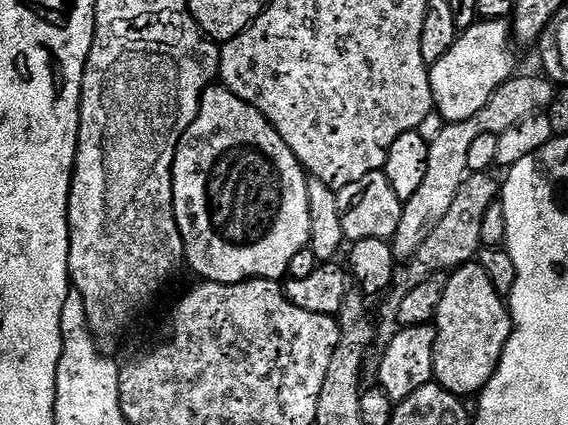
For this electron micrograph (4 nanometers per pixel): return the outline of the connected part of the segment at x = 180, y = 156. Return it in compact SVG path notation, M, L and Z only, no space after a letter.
M210 86L201 96L201 105L197 111L195 122L183 134L177 147L177 157L173 163L173 213L179 226L179 234L185 247L185 264L198 272L202 281L210 280L216 284L241 284L244 280L276 280L280 281L291 266L291 260L304 248L309 246L311 234L311 210L307 206L307 173L295 158L295 154L283 142L281 135L269 124L269 119L259 110L255 110L247 102L243 102L224 86Z

